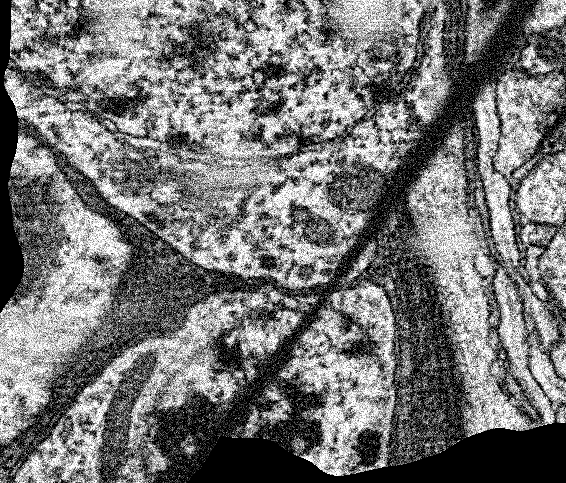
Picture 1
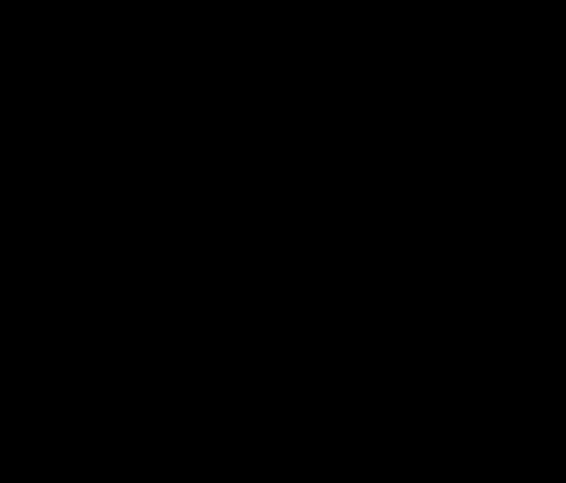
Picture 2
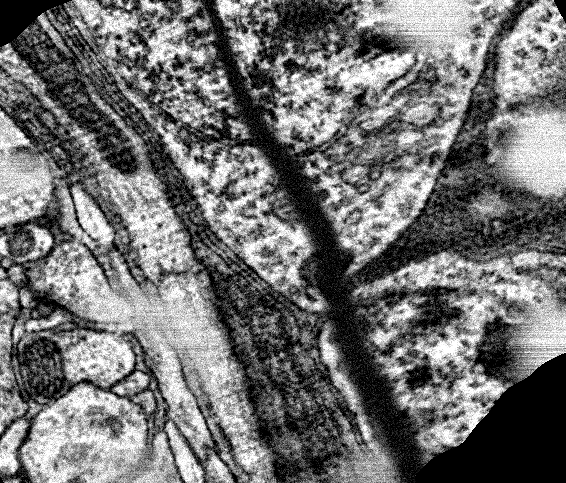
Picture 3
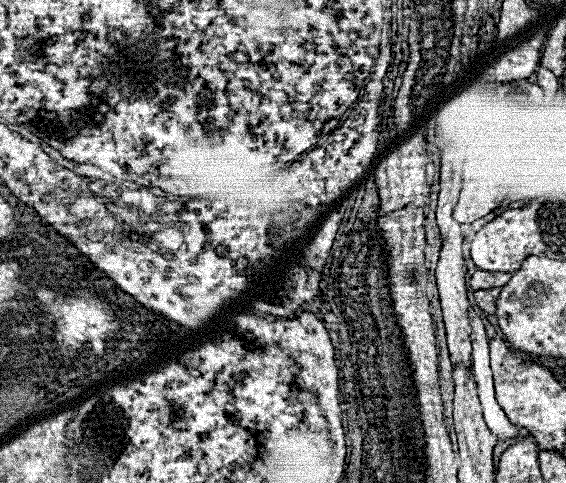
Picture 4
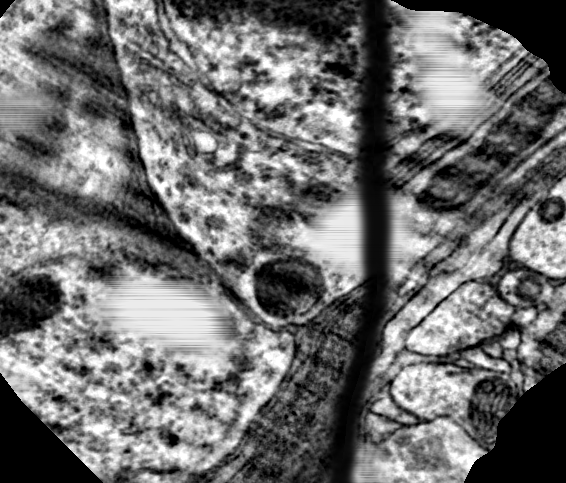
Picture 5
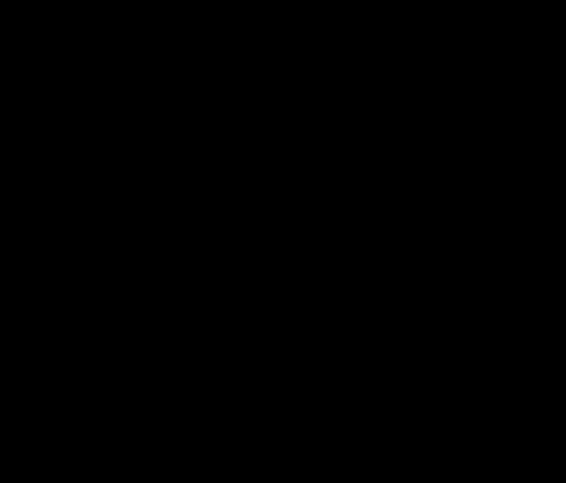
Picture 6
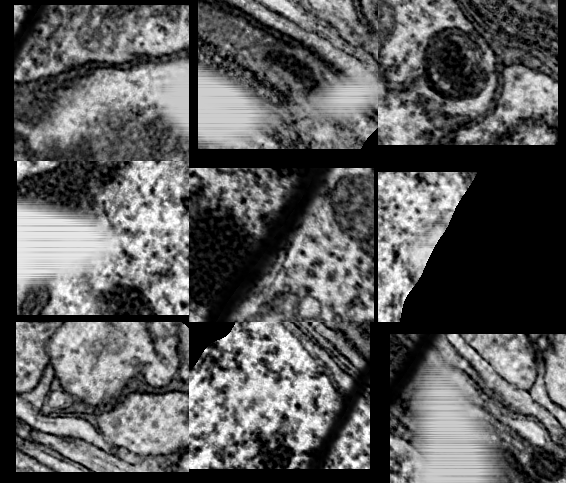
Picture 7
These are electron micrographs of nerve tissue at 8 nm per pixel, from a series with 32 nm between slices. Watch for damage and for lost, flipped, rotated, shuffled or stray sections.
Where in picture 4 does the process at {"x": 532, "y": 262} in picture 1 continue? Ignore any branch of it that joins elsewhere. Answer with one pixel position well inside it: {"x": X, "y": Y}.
{"x": 485, "y": 298}

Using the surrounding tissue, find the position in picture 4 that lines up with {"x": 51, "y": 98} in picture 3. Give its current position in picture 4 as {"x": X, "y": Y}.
{"x": 455, "y": 25}

